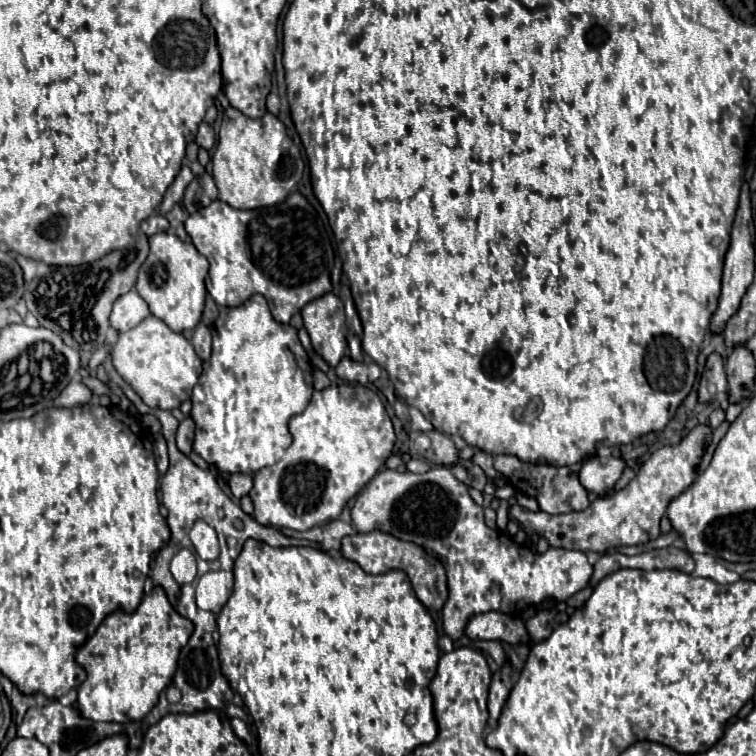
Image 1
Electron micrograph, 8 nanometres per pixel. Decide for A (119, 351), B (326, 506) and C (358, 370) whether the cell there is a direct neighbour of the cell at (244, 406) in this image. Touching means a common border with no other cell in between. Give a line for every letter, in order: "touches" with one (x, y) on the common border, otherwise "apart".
A: touches (197, 380)
B: touches (290, 433)
C: apart

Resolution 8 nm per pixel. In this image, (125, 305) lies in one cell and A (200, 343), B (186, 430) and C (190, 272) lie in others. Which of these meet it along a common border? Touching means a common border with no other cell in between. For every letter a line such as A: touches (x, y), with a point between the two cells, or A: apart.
A: apart
B: apart
C: touches (143, 300)

